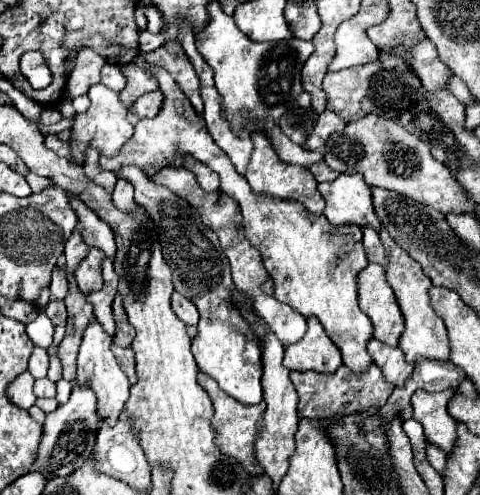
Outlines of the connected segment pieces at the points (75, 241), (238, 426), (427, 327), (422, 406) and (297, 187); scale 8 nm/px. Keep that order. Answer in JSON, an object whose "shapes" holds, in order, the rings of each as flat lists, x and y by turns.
{"shapes":[[[77,225,77,229,73,231,73,235,67,239,65,243,65,257,67,257,67,279,71,283,75,283,73,279,73,269,77,267,77,263,87,255,89,247,85,245,83,237,81,237,81,227]],[[199,373,199,385,209,393,213,407,215,407,213,427,217,431,219,449,225,451,227,455,235,457,251,475,253,475,253,471,255,471,255,475,263,475,265,469,261,469,261,463,255,459,255,441,259,437,259,421,263,419,263,413,265,413,265,401,259,405,241,405,239,401,229,397,225,391,221,391,213,379,209,379,207,375,201,375,201,373]],[[387,229,379,231,381,241,387,249,389,255,389,263,385,267,387,273,387,281,395,291,397,303,401,307,401,313,405,317,405,331,401,335,401,339,411,339,411,349,415,349,415,359,419,357,429,357,429,359,439,359,439,361,447,361,449,359,449,339,447,339,447,329,441,321,441,317,437,317,431,309,431,299,429,299,429,287,433,285,421,271,421,265,417,261,413,261,387,233]],[[453,389,441,393,417,391,411,399,413,419,425,429,425,437,431,445,451,455,457,443,457,421,447,413,447,403,453,397]],[[255,133,255,135,251,135,251,139,253,139,255,149,253,149,251,163,249,163,247,175,245,175,247,183,251,185,251,191,253,191,257,197,263,197,263,195,265,195,265,197,277,197,277,199,297,201,297,203,301,203,305,209,309,209,311,213,321,215,323,209,325,209,325,199,323,199,321,193,317,191,317,181,315,181,313,173,309,173,309,171,303,169,303,167,295,167,295,165,283,163,283,161,277,157,271,141,269,141,263,133]]]}

